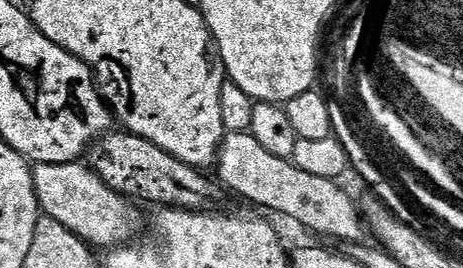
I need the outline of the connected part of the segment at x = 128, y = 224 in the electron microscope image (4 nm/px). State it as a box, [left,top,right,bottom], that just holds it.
[31,161,139,249]

